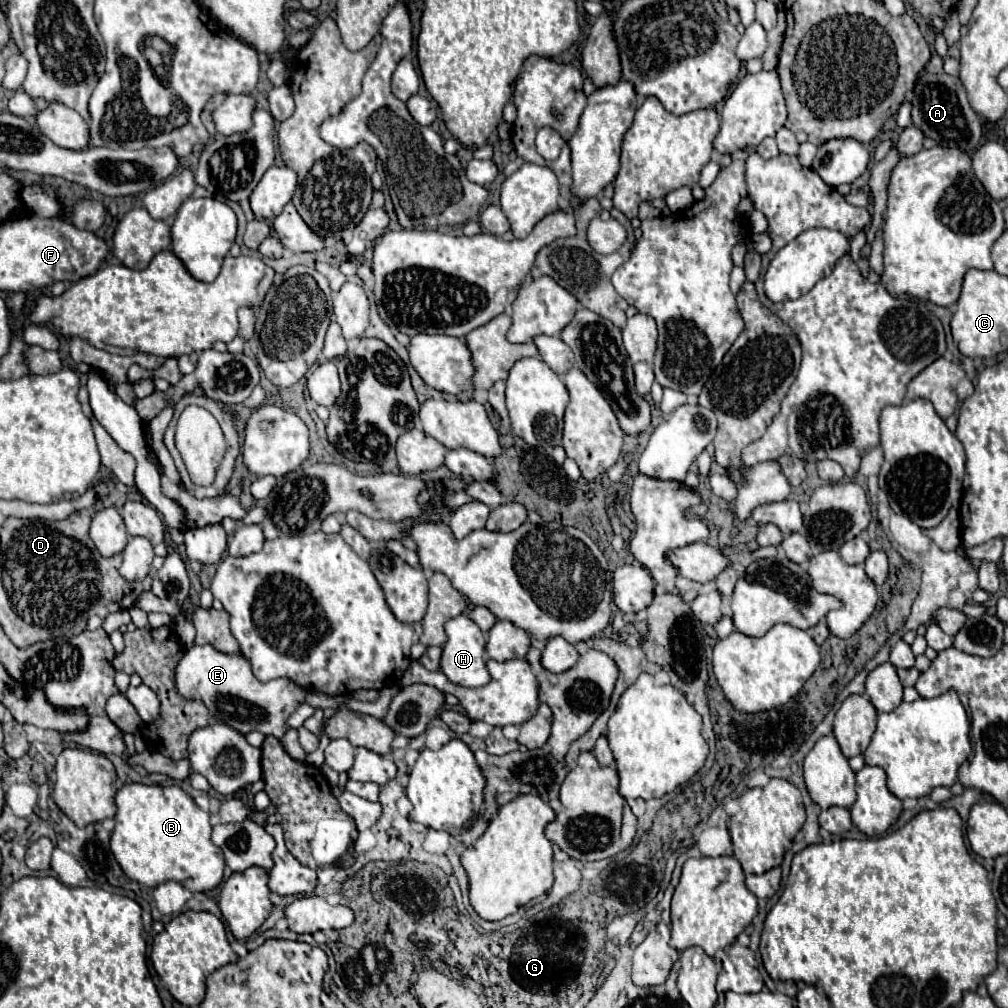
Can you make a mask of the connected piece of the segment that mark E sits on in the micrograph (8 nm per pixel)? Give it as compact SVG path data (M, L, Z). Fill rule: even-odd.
M191 646L175 670L175 686L183 698L203 700L209 712L241 734L261 732L281 738L289 726L287 718L305 702L307 690L289 678L261 682L253 676L249 660L241 654L223 654L213 646Z

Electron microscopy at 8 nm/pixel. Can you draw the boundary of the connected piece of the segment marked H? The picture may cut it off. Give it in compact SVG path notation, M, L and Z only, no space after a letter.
M461 614L457 618L451 618L445 624L445 632L449 636L447 644L443 646L443 656L441 656L441 670L445 672L445 676L451 682L467 686L467 688L485 686L491 680L491 676L485 666L485 636L481 628L469 616Z

